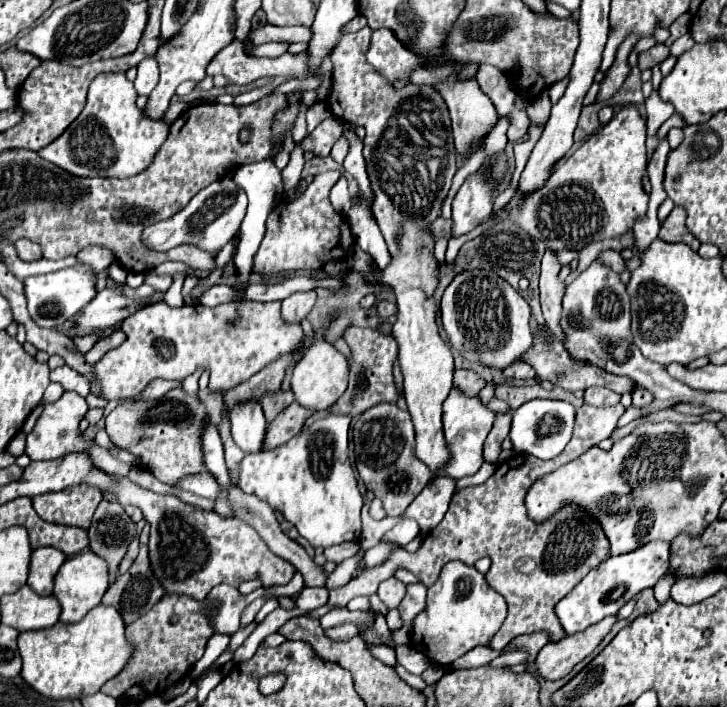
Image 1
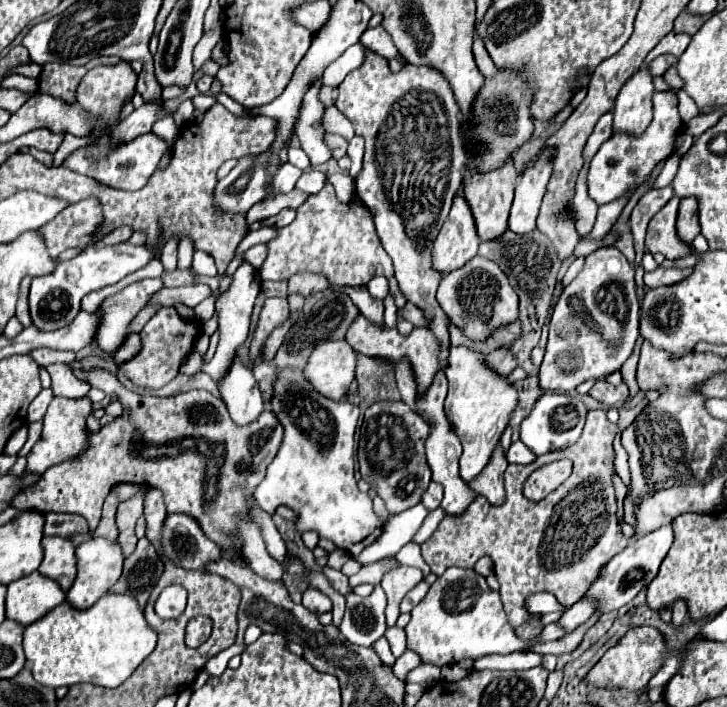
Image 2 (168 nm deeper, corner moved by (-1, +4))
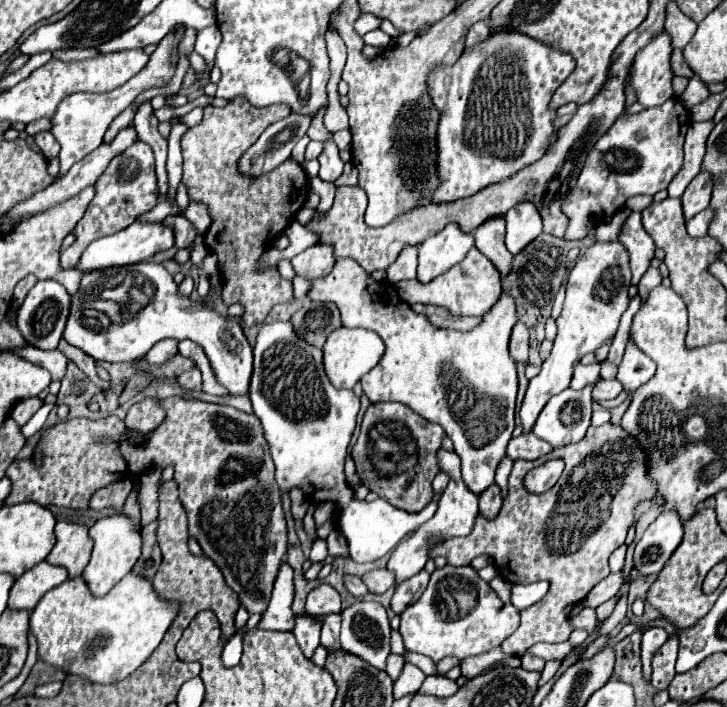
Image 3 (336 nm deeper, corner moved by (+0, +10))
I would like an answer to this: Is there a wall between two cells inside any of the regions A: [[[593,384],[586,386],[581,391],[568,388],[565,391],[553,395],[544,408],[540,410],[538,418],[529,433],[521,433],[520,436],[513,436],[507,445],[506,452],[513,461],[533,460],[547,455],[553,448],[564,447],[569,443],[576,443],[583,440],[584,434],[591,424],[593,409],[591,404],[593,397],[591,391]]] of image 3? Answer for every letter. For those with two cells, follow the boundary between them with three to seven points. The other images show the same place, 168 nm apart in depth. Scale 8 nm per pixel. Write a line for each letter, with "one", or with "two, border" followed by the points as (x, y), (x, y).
A: two, border (530, 432), (545, 440), (552, 448)

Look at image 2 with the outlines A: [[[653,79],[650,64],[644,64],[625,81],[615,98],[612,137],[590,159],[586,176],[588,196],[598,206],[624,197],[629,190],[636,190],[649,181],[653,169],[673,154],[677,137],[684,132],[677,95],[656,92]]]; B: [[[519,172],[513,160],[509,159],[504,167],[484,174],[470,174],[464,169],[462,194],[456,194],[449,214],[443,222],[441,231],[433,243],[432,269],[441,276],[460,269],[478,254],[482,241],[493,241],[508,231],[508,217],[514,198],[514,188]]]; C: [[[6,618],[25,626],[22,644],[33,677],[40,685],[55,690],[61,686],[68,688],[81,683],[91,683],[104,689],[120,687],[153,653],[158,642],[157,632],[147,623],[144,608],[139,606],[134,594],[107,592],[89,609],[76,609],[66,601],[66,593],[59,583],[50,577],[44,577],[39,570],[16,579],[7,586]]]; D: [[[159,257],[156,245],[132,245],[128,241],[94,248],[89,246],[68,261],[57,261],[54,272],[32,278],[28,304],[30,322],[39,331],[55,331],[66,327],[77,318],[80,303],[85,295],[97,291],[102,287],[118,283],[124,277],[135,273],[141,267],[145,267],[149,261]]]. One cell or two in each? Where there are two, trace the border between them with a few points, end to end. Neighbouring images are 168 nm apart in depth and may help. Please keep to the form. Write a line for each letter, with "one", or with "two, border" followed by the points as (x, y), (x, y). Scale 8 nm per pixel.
A: two, border (655, 91), (652, 97), (653, 113), (650, 123), (638, 134), (625, 131), (613, 134)
B: two, border (461, 194), (471, 211), (476, 234), (480, 241)
C: two, border (65, 600), (51, 608), (41, 618), (25, 626)
D: one

